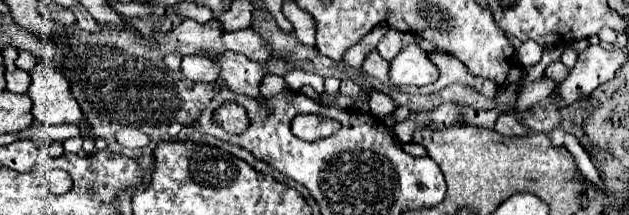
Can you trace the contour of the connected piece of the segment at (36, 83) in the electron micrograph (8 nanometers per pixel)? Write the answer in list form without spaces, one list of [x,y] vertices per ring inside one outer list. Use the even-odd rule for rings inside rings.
[[[38,64],[34,68],[28,94],[34,100],[32,114],[42,124],[74,124],[78,128],[84,124],[84,128],[92,128],[72,98],[68,80],[52,64]]]

